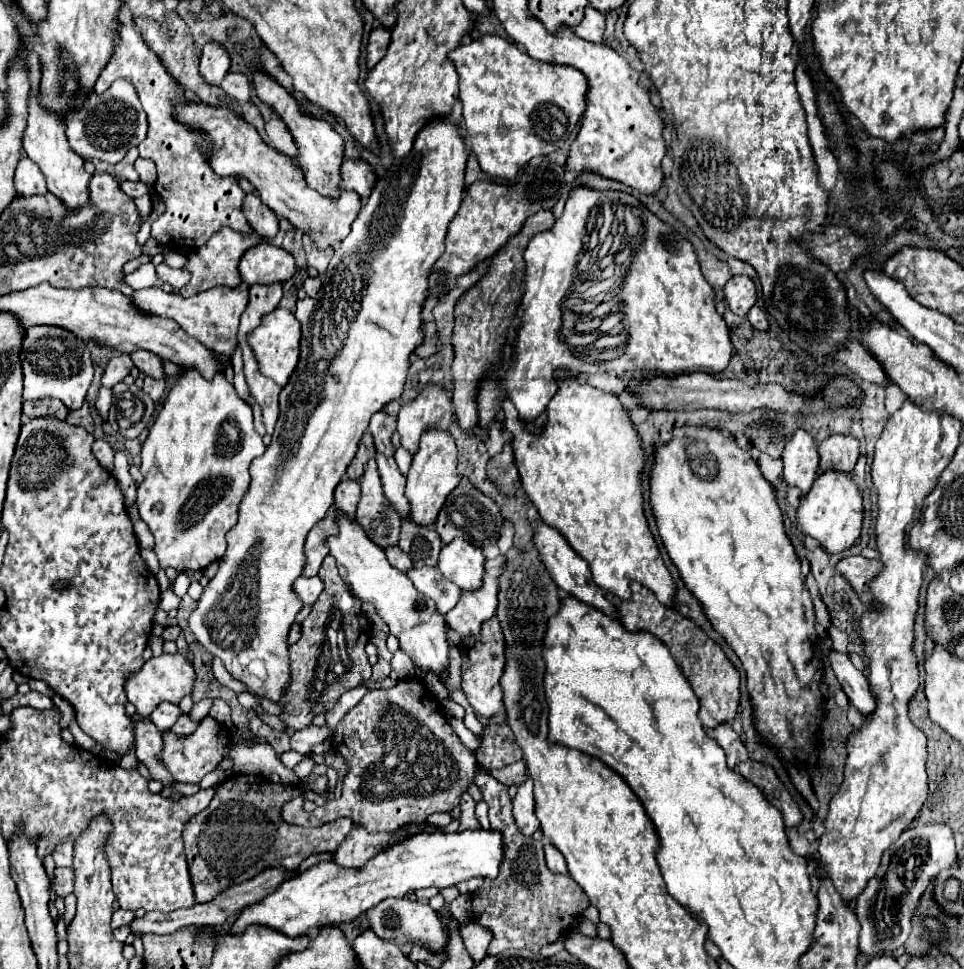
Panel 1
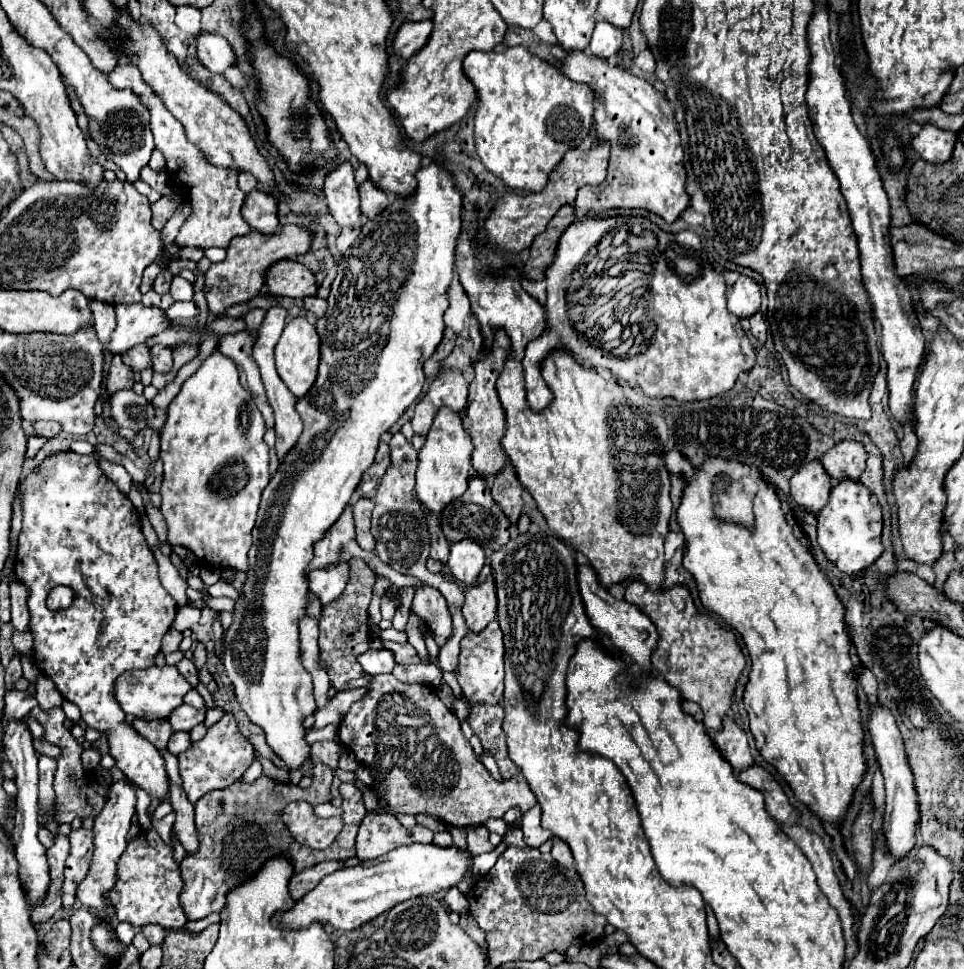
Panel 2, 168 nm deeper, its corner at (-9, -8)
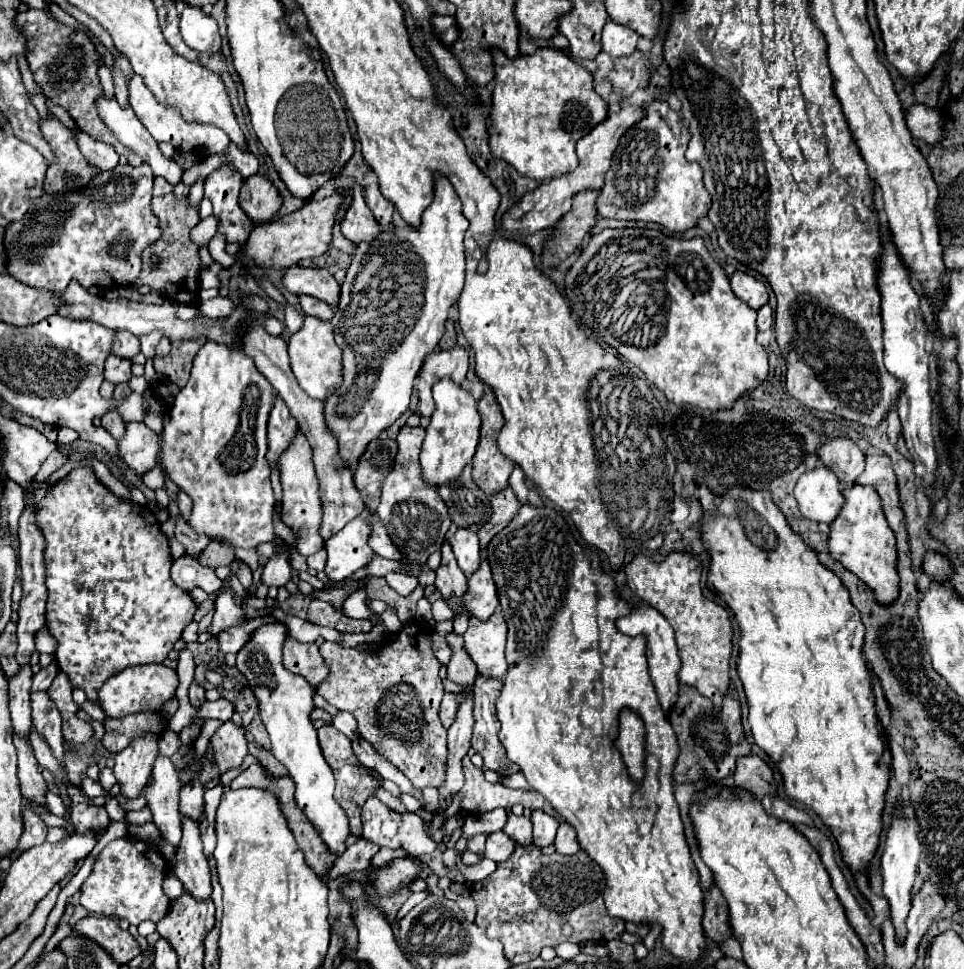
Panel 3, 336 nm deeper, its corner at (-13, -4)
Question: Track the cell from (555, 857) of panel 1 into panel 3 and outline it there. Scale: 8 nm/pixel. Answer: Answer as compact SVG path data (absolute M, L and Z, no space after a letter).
M561 823L559 831L557 831L555 849L557 849L557 853L561 853L561 855L575 855L575 853L579 851L577 833L575 833L573 827L569 827L567 823Z

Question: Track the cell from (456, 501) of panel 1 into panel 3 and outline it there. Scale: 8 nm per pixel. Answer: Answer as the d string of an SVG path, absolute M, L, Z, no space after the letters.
M471 463L451 485L437 487L439 497L447 503L449 515L457 527L479 531L491 517L489 495L483 493L471 479Z

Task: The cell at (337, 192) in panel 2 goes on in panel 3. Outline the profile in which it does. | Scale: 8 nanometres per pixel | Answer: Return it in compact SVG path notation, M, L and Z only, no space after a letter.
M357 185L353 187L353 201L345 213L341 231L355 245L359 245L361 241L373 241L381 233L381 227L375 221L371 209L367 207L367 203L363 199L363 191Z

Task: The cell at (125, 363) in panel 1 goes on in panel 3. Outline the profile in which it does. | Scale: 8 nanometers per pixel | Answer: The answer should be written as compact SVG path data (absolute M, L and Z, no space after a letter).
M109 355L109 359L105 359L105 379L115 385L127 383L131 379L131 359Z

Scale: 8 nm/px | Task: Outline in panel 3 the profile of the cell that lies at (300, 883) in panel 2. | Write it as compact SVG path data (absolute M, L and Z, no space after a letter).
M359 839L359 843L353 843L351 847L347 847L347 851L341 855L341 859L335 861L331 873L327 879L333 879L333 877L343 877L343 875L349 875L353 871L365 871L371 867L371 859L373 855L379 851L379 847L375 843L369 843L367 839Z

